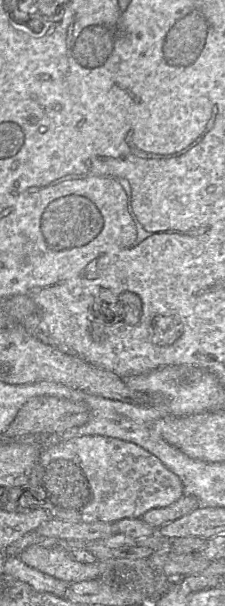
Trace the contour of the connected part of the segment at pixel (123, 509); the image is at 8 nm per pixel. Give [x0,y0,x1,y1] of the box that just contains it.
[25,435,184,523]

